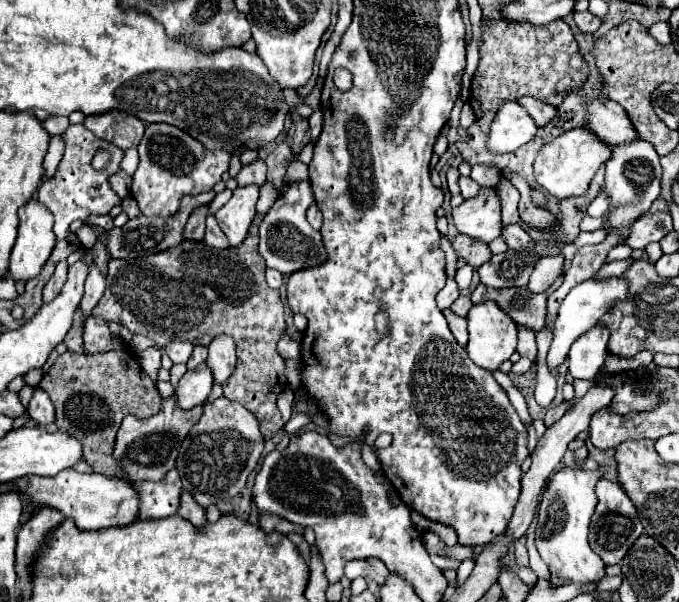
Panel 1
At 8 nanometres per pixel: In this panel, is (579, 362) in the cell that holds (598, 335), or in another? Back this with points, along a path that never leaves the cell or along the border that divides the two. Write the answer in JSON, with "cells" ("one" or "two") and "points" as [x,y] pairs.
{"cells":"one","points":[[582,345]]}

